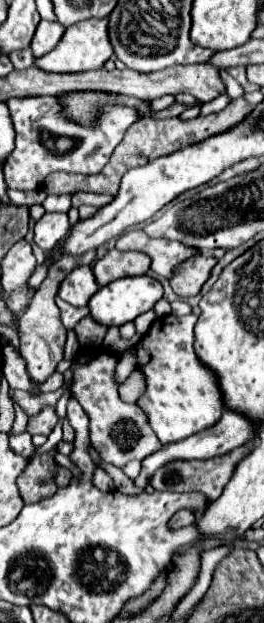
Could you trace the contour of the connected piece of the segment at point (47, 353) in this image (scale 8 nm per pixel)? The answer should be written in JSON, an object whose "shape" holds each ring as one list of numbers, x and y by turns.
{"shape":[[95,250,93,252,85,252,81,256,71,256,65,254,61,256,57,262,51,264,47,278,43,280,43,284,37,288,37,292,33,294,29,306,25,308,25,312,19,316,19,340,21,340,21,356,25,360,25,368,29,374,29,380,33,384,41,384,45,382,57,368,57,364,63,360,63,346,67,340,67,330,61,324,59,318,59,308,55,304,55,296,59,292,59,284,63,282,63,278,77,266,81,264,91,264,95,260]]}

